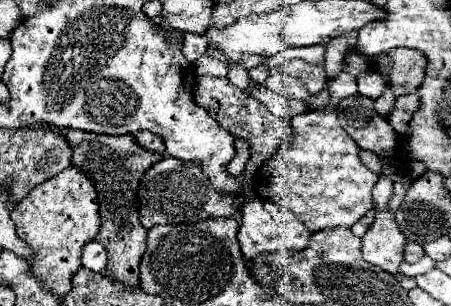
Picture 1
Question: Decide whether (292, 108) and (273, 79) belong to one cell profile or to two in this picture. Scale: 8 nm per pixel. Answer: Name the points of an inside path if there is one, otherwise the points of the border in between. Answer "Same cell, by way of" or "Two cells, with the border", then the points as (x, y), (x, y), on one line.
Two cells, with the border (263, 84), (266, 88), (268, 88), (268, 90), (272, 90), (272, 92), (275, 92), (276, 94), (281, 94), (282, 96), (307, 101)

